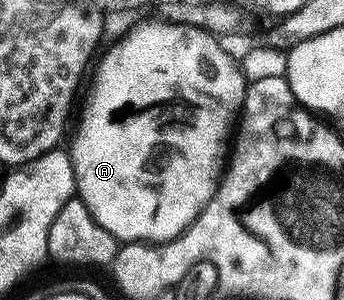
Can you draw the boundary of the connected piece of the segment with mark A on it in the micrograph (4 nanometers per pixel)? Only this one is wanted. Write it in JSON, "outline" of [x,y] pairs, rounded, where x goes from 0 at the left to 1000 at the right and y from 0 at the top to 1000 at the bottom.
{"outline":[[[500,73],[387,97],[343,153],[331,157],[291,213],[279,247],[279,290],[267,300],[267,330],[233,400],[233,437],[209,473],[203,523],[209,570],[221,580],[221,630],[233,670],[247,673],[256,700],[279,723],[279,743],[343,800],[375,807],[427,807],[462,813],[494,793],[515,793],[538,760],[593,700],[593,683],[616,663],[631,617],[657,563],[657,530],[669,513],[669,450],[692,407],[692,383],[709,347],[715,263],[689,210],[628,143],[625,110],[567,80],[509,87]]]}

